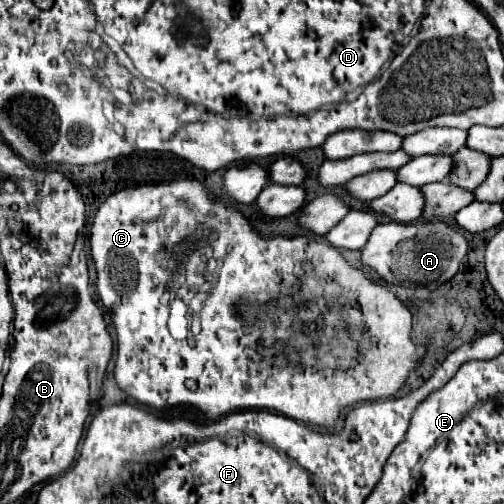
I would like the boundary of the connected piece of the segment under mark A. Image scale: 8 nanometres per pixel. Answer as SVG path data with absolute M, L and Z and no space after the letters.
M416 220L408 224L382 222L374 228L370 240L362 248L362 264L374 268L390 284L434 290L458 272L466 252L466 238L440 220Z

